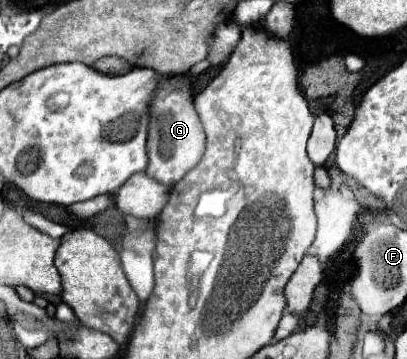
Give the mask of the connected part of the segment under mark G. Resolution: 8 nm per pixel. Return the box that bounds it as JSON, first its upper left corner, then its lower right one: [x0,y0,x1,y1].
[146,77,206,185]

